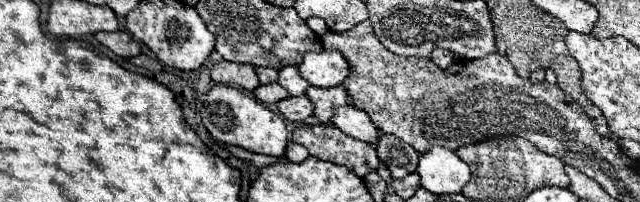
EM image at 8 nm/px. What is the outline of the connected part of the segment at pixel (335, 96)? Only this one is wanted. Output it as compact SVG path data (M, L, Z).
M309 86L305 94L311 98L311 102L315 106L315 116L323 124L331 122L335 108L349 104L349 92L345 90L345 86L335 86L335 88L327 88L327 90L317 88L317 86Z

